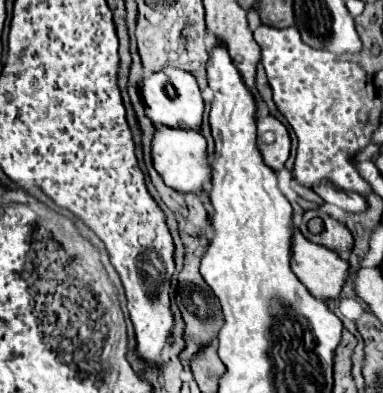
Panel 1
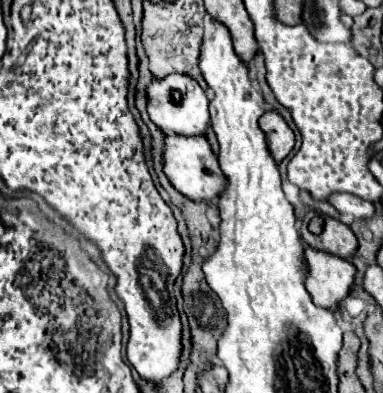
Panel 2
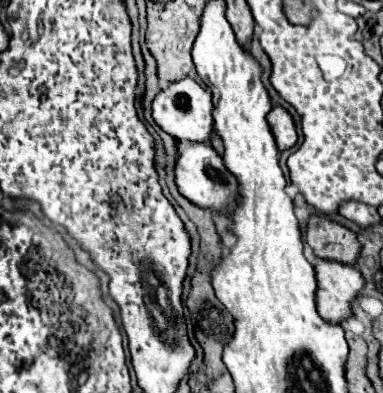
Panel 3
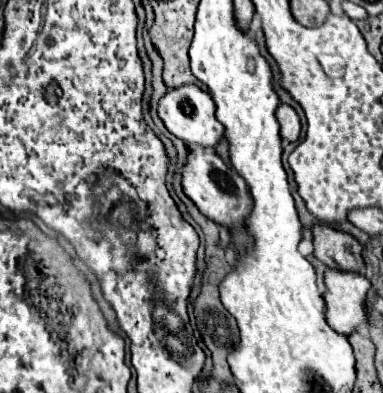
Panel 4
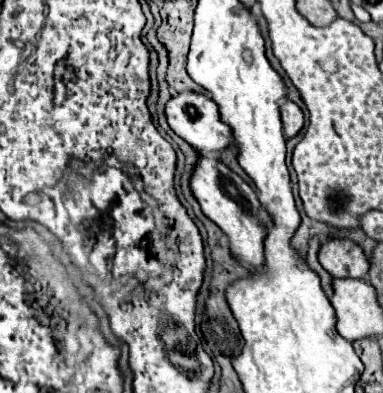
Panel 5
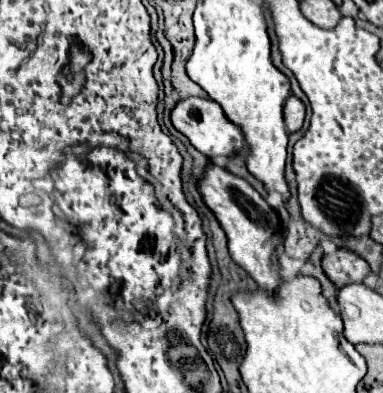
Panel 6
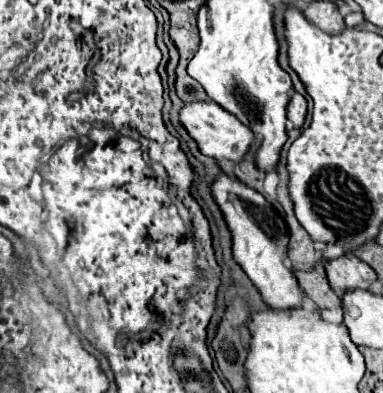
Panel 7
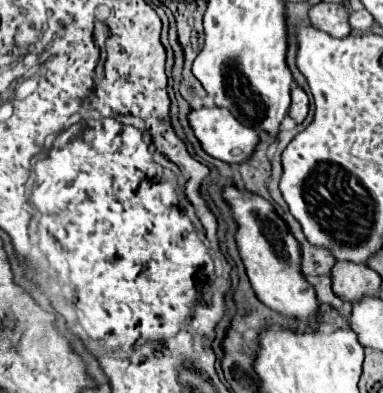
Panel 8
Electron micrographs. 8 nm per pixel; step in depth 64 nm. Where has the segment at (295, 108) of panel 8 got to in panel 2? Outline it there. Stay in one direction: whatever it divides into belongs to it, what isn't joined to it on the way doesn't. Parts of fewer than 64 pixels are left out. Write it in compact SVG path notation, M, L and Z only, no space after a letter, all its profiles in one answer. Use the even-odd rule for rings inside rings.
M266 112L260 116L260 130L266 134L268 150L272 152L272 158L276 164L280 164L290 150L294 148L294 134L290 126L284 122L284 118L278 112Z

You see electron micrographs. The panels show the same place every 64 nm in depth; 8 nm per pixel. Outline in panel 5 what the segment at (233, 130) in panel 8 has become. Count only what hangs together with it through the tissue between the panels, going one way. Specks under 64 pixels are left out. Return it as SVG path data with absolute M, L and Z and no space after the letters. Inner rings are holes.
M180 92L180 94L176 94L166 102L164 114L166 114L166 122L172 128L172 132L178 134L180 138L184 138L198 152L202 152L202 150L220 152L222 148L232 144L232 130L220 120L216 102L210 100L204 94L198 94L198 92Z

